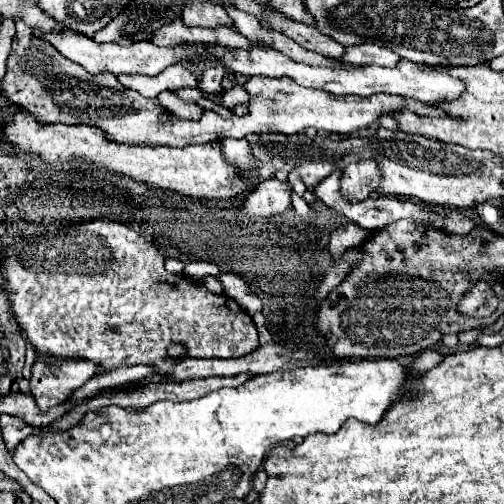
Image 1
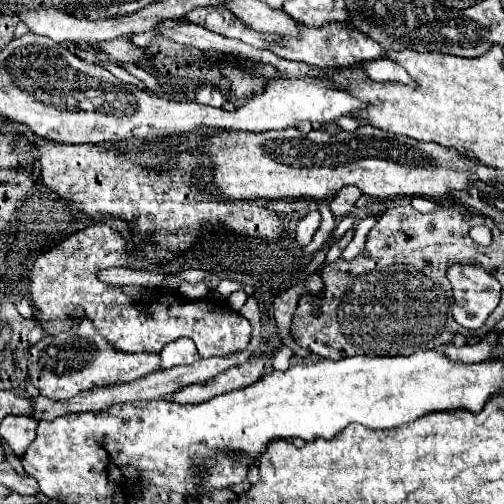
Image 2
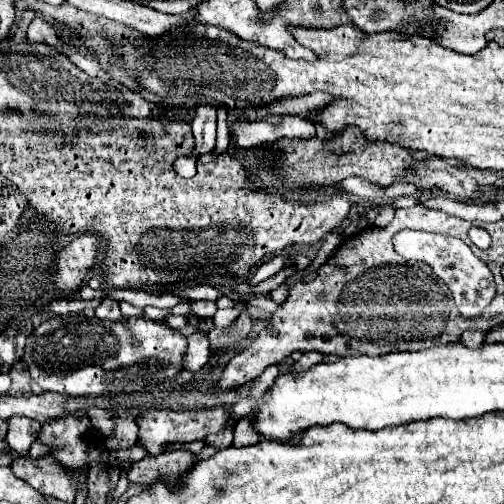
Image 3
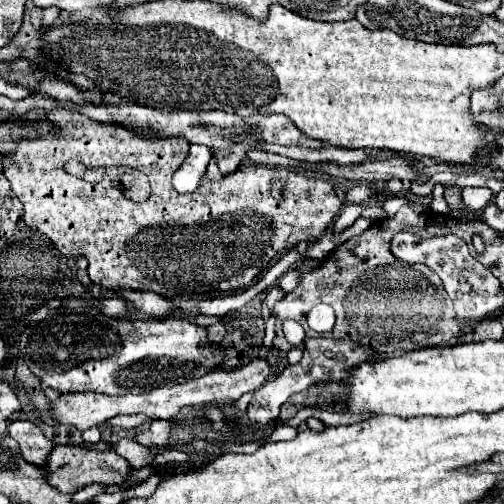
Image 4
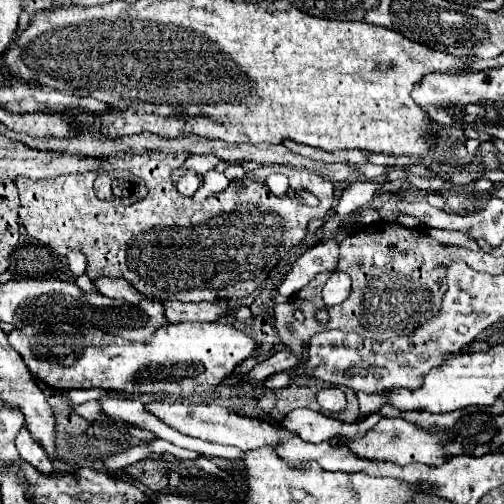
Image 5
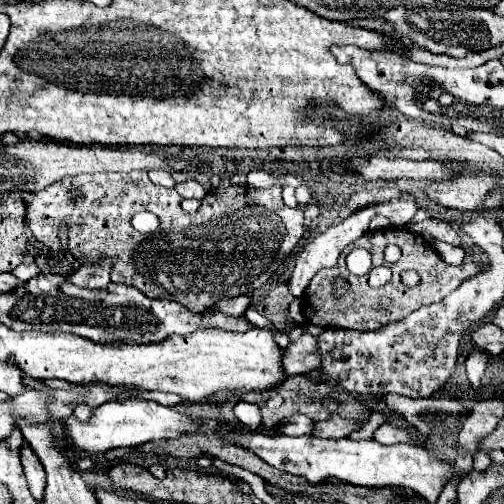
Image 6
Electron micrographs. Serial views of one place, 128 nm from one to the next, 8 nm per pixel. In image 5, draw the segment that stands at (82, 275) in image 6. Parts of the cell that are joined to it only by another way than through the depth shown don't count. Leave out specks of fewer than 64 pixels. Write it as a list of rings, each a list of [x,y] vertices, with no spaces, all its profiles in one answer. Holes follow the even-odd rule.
[[[98,278],[92,280],[92,284],[96,286],[96,290],[108,298],[116,298],[116,300],[126,300],[130,304],[138,304],[144,296],[132,286],[128,284],[124,278]]]

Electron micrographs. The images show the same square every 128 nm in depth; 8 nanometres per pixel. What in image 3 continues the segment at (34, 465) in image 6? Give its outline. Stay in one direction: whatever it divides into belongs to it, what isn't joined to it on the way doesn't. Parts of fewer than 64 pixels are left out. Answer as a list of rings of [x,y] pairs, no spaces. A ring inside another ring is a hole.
[[[12,416],[8,420],[6,442],[20,456],[28,456],[28,450],[30,450],[32,442],[38,440],[38,432],[40,432],[40,424],[36,424],[34,420],[30,420],[26,416]]]

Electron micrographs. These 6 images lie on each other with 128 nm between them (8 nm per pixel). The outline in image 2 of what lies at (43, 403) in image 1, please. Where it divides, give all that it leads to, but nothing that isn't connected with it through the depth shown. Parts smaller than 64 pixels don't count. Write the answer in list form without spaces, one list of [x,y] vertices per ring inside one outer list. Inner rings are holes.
[[[82,320],[76,332],[66,332],[66,336],[44,336],[28,350],[30,380],[42,396],[52,400],[68,400],[80,394],[82,390],[90,390],[94,386],[126,384],[142,376],[148,376],[156,370],[160,370],[160,354],[128,354],[116,350],[104,336],[100,336],[94,330],[94,324],[90,320]]]

